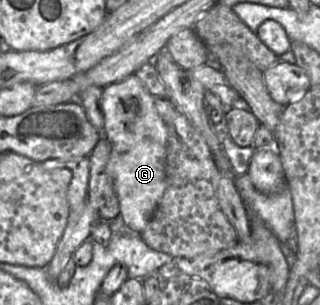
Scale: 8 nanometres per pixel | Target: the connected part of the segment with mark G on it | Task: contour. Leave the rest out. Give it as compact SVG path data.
M134 74L110 84L103 89L102 105L104 111L103 135L111 146L107 173L113 181L113 188L120 207L120 219L131 231L141 233L150 221L159 204L166 186L166 156L168 128L154 105L155 97L149 93L143 82Z

